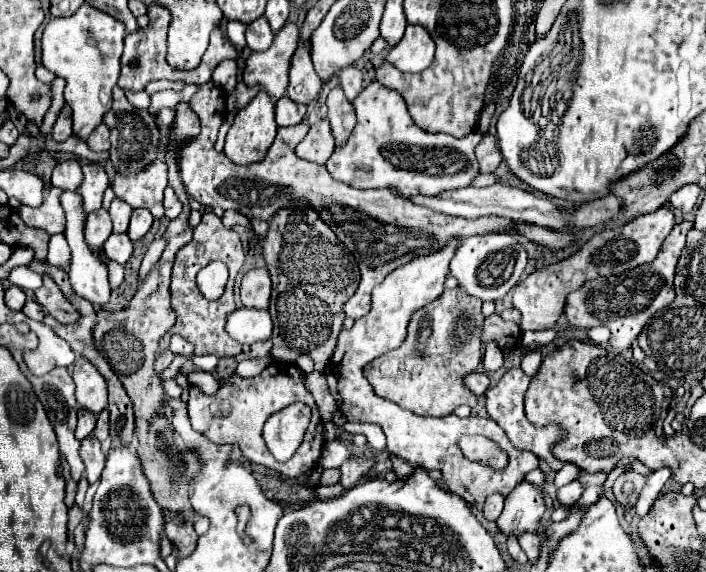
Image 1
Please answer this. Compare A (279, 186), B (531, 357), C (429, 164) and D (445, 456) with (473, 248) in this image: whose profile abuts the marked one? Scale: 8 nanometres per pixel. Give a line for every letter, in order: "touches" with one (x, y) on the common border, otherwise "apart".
A: touches (482, 233)
B: apart
C: apart
D: touches (452, 258)

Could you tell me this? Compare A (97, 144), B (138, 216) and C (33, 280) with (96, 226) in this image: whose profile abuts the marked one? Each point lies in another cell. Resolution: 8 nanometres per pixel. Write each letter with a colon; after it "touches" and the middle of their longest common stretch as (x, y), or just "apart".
A: apart
B: apart
C: apart

